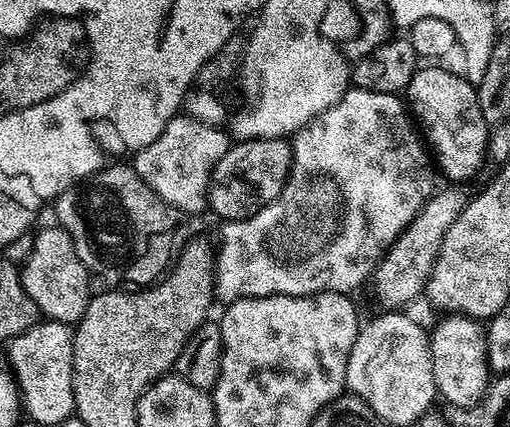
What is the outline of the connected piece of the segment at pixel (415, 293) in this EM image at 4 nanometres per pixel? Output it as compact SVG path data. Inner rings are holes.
M432 195L427 204L420 210L417 218L407 227L387 250L387 255L379 261L378 268L373 273L373 284L380 298L391 310L399 310L410 300L420 299L426 289L427 279L435 265L437 254L441 250L441 242L449 230L449 226L459 216L461 200L455 196Z

